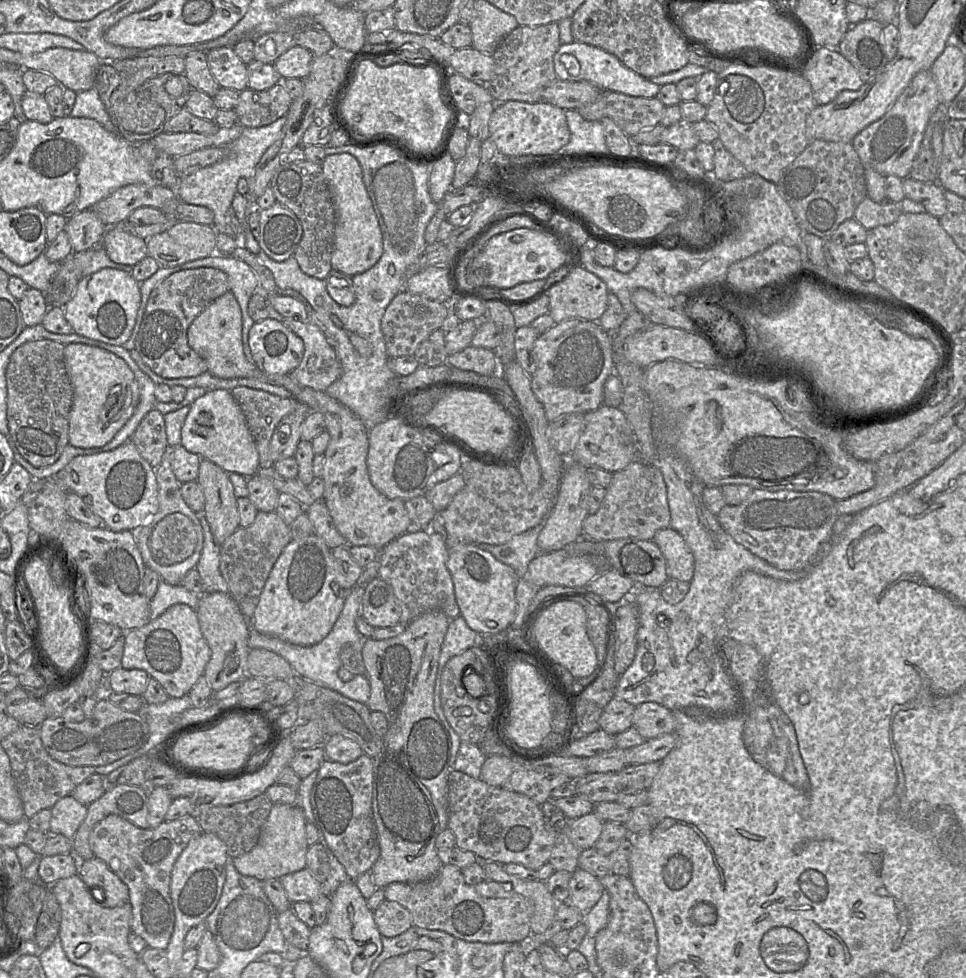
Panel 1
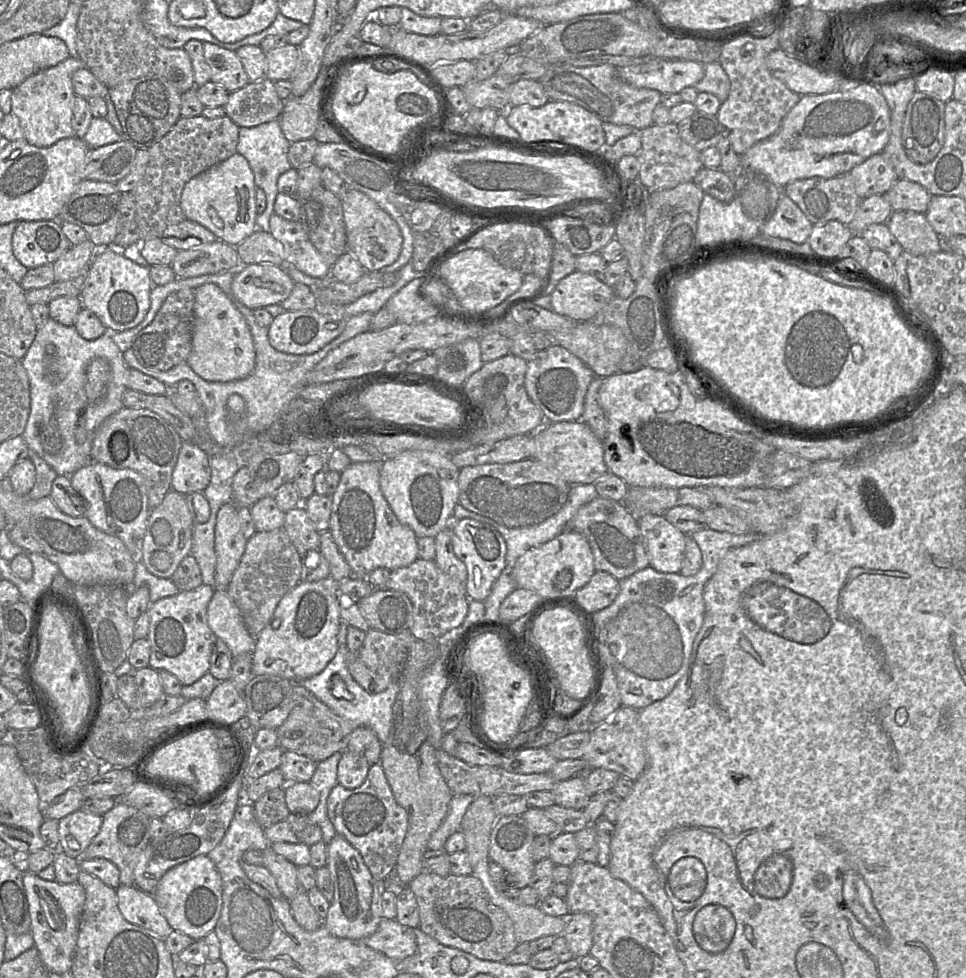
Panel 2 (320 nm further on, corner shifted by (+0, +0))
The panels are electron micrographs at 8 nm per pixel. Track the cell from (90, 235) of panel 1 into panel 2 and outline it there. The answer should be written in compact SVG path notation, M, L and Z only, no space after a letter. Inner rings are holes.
M89 239L71 245L53 263L55 281L67 281L85 272L96 255L96 249Z

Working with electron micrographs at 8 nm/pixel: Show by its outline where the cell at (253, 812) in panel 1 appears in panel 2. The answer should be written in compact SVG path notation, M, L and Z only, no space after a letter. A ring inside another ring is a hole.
M284 788L263 794L252 805L255 818L263 829L284 820L290 814L285 802Z

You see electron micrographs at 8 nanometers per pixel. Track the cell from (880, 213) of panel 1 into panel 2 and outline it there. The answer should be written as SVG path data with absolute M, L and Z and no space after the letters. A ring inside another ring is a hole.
M893 211L886 224L904 251L912 255L926 255L941 251L940 236L923 213Z

